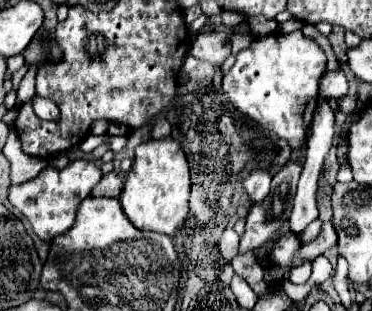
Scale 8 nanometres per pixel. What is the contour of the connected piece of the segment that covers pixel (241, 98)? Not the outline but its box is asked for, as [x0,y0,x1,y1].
[222,30,326,150]

